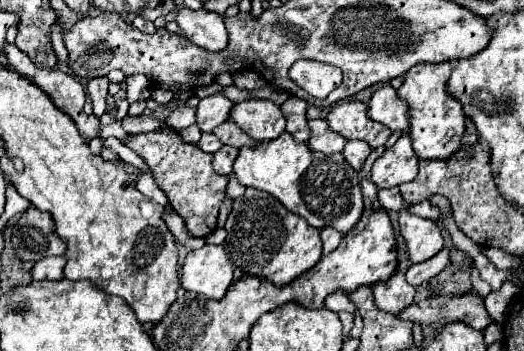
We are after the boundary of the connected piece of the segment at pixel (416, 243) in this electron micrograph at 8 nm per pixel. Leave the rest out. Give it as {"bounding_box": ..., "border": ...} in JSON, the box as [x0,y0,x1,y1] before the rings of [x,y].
{"bounding_box":[400,210,444,264],"border":[[[400,210],[400,232],[408,246],[408,258],[412,264],[424,262],[436,256],[444,248],[440,226],[432,220],[420,218],[408,210]]]}

